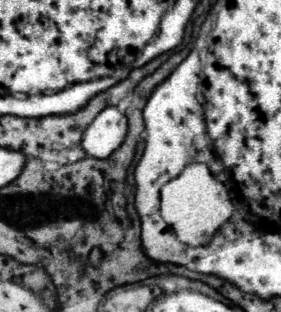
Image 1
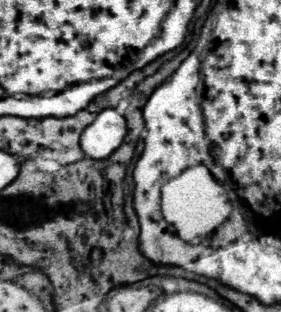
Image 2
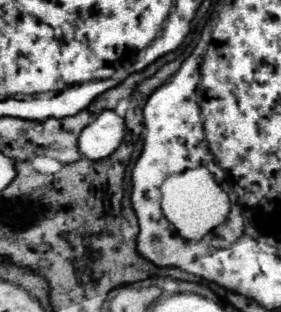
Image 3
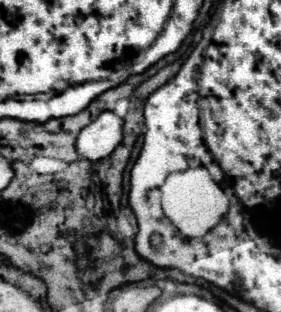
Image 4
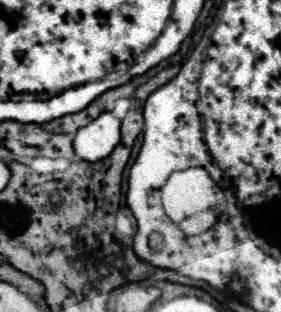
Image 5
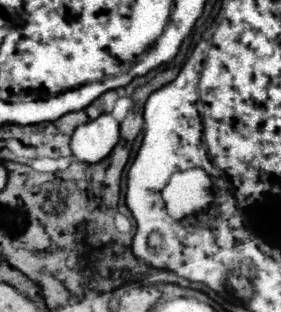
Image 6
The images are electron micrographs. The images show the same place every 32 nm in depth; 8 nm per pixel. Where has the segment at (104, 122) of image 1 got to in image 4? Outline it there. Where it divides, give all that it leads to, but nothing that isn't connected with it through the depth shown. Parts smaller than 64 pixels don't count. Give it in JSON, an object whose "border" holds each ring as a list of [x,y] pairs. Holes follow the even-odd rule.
{"border":[[[102,112],[96,120],[92,120],[86,128],[80,130],[76,140],[76,150],[86,160],[102,160],[110,156],[116,146],[122,142],[124,120],[114,112]]]}

